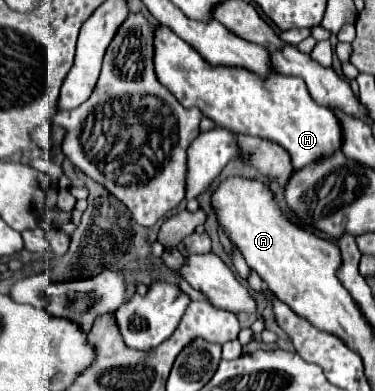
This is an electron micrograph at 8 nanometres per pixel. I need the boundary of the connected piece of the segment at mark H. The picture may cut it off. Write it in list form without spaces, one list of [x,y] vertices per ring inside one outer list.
[[[166,26],[156,30],[154,46],[156,76],[182,106],[200,108],[200,112],[214,120],[216,126],[224,126],[236,134],[276,142],[290,154],[294,170],[326,158],[332,154],[332,150],[342,150],[342,126],[338,116],[332,110],[316,104],[300,78],[274,74],[268,80],[262,80],[244,68],[210,66],[190,44],[186,44]]]

